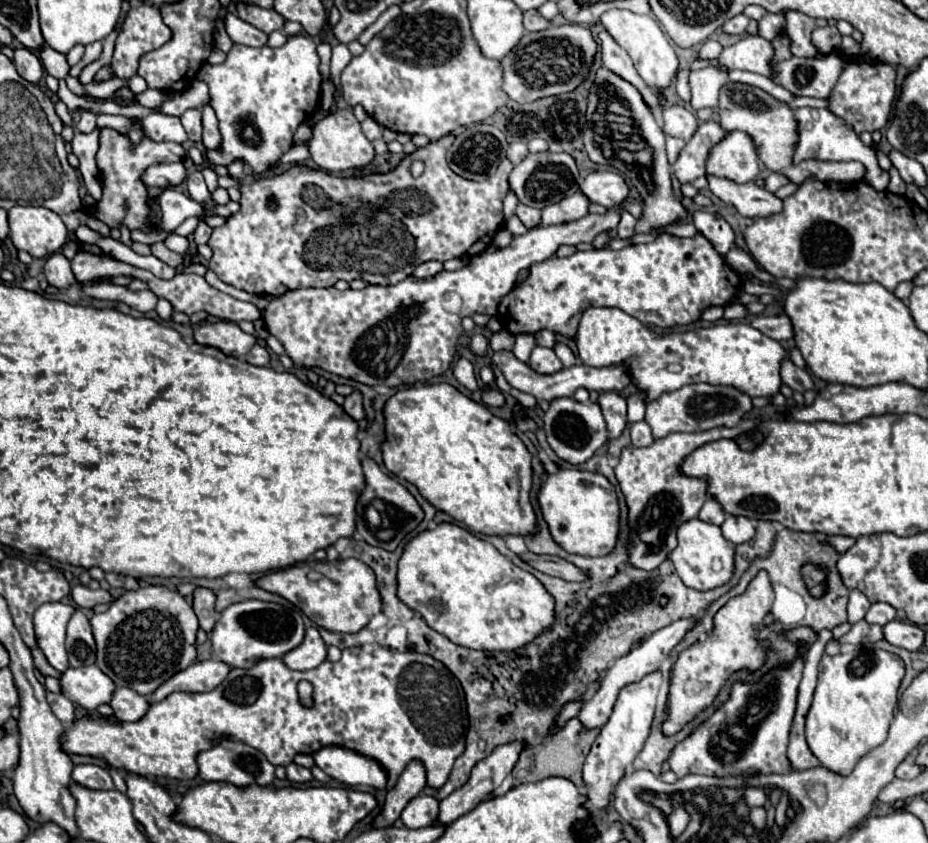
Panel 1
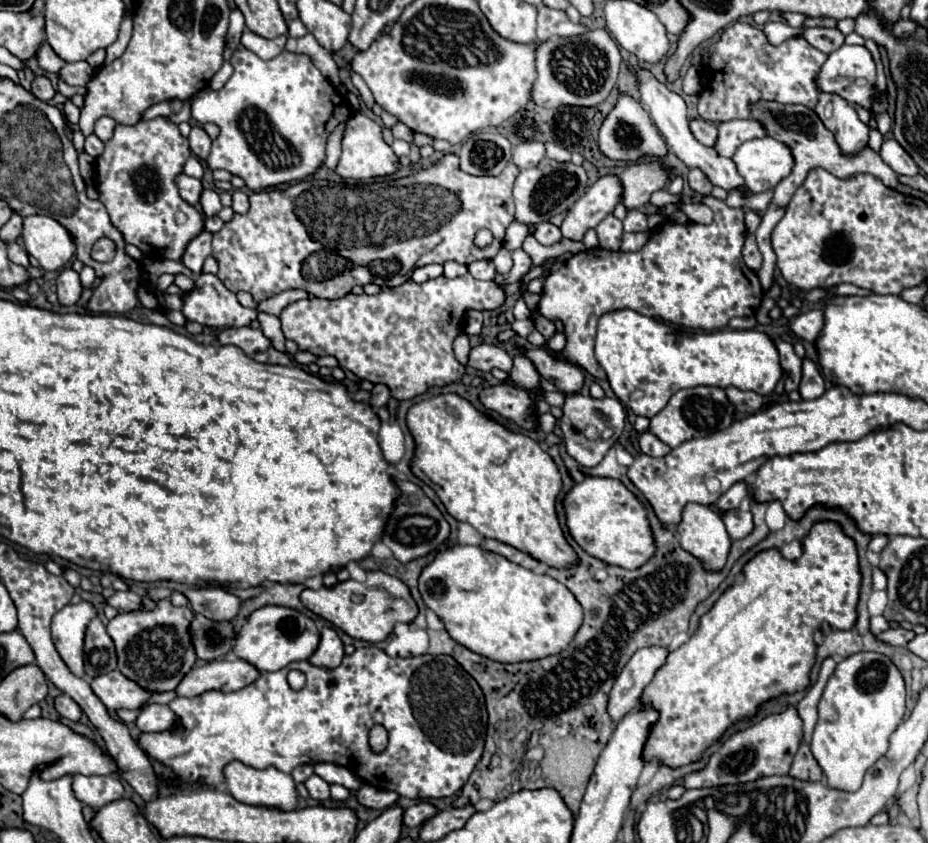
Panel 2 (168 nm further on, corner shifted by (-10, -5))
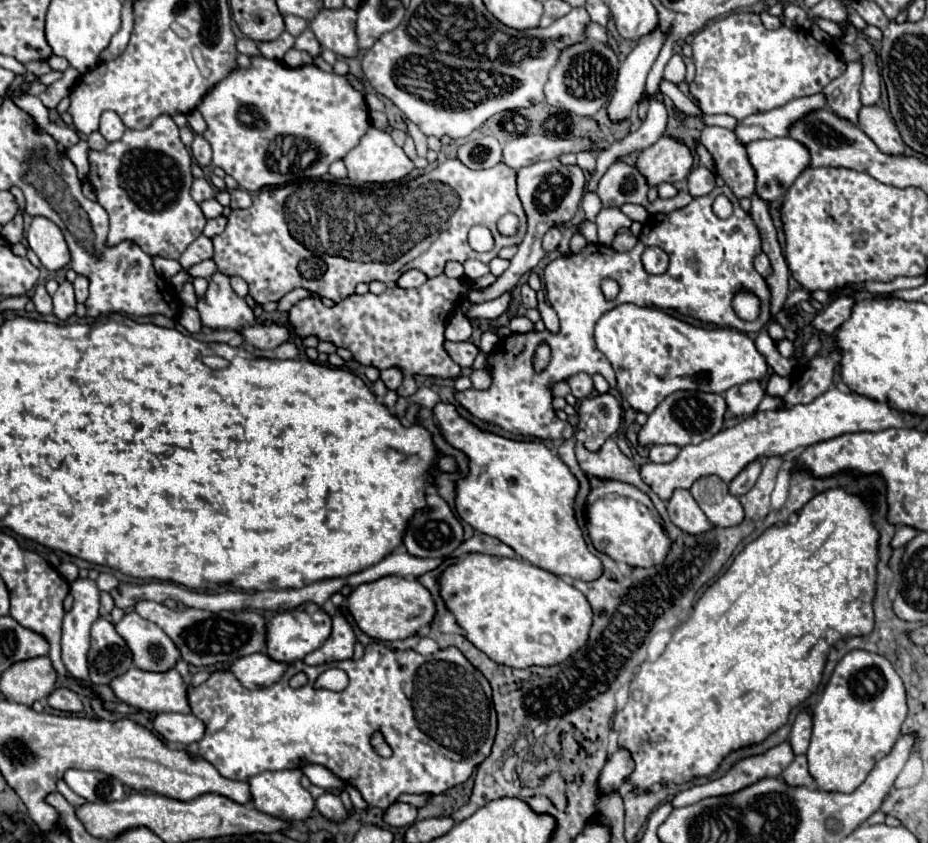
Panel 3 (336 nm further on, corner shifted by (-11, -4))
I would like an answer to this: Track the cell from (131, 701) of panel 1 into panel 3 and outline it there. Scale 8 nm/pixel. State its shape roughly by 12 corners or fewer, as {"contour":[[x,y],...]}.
{"contour":[[156,713],[154,731],[190,745],[204,735],[192,713]]}

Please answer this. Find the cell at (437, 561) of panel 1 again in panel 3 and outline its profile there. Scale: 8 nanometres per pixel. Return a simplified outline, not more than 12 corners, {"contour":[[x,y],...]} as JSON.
{"contour":[[470,553],[440,597],[500,665],[556,665],[588,639],[574,585]]}

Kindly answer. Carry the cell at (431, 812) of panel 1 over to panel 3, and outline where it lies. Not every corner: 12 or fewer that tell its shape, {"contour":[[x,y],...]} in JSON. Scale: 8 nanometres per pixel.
{"contour":[[392,803],[384,815],[390,827],[408,827],[416,821],[416,807]]}

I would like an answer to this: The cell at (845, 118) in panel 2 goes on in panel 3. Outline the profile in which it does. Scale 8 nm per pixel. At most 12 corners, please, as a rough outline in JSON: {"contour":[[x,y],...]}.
{"contour":[[862,65],[848,69],[822,93],[826,109],[858,125]]}

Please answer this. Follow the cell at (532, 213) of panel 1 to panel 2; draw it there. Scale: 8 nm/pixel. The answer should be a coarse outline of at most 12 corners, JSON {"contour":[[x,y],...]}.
{"contour":[[551,222],[537,224],[535,238],[543,246],[559,242],[561,230]]}

